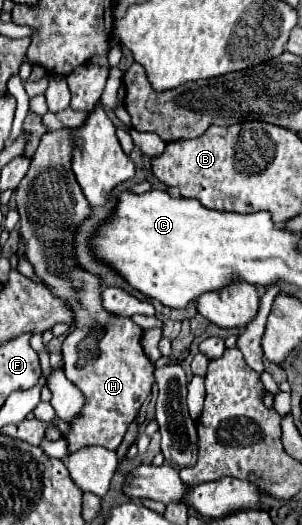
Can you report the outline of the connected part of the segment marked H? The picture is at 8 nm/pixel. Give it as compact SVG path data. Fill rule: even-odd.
M70 127L58 129L58 131L48 131L44 139L40 139L40 145L32 157L32 165L22 179L22 183L16 189L16 203L18 203L18 213L20 213L20 239L26 247L26 257L34 265L34 273L42 283L50 289L54 297L64 299L64 305L68 305L74 313L74 329L68 333L62 345L62 355L64 355L64 373L66 377L82 389L86 395L86 403L82 411L78 413L76 419L72 419L72 429L70 433L62 433L64 439L70 443L70 451L88 447L88 445L102 445L106 449L118 449L118 445L124 439L124 433L128 425L134 421L138 415L142 403L150 395L150 389L154 385L154 363L146 357L140 337L142 329L136 327L136 323L128 317L116 317L114 313L108 313L102 305L102 277L94 275L86 269L82 269L76 261L74 255L74 237L76 229L92 217L92 209L76 181L76 175L72 173L72 153L74 153L74 141L76 141L76 131Z

